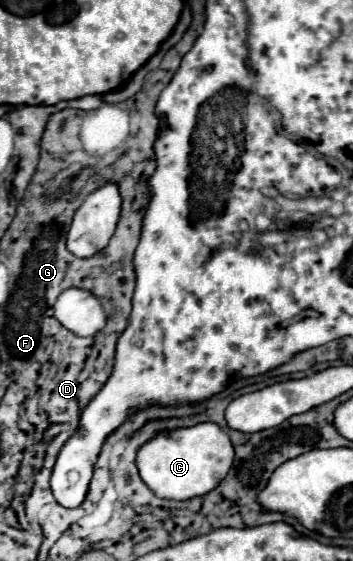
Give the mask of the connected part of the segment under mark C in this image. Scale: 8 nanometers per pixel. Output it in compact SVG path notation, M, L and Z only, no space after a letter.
M198 423L188 429L158 433L138 453L138 471L142 481L160 499L186 501L210 493L230 471L234 449L230 437L216 423Z

